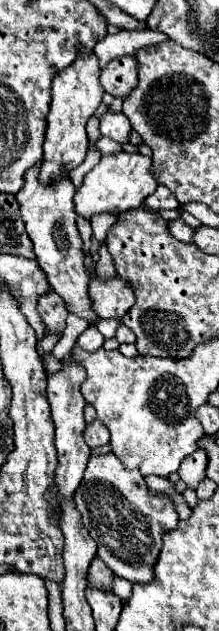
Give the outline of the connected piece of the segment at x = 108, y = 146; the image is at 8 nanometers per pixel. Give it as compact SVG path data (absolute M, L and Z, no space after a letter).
M104 136L98 138L96 148L100 150L100 154L114 154L114 152L122 150L122 146L118 142L112 142L112 138L104 138Z

